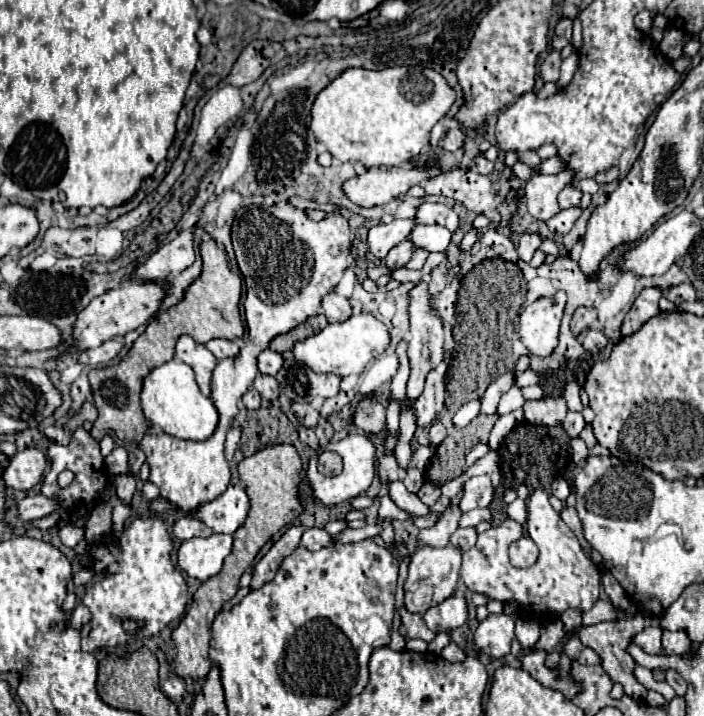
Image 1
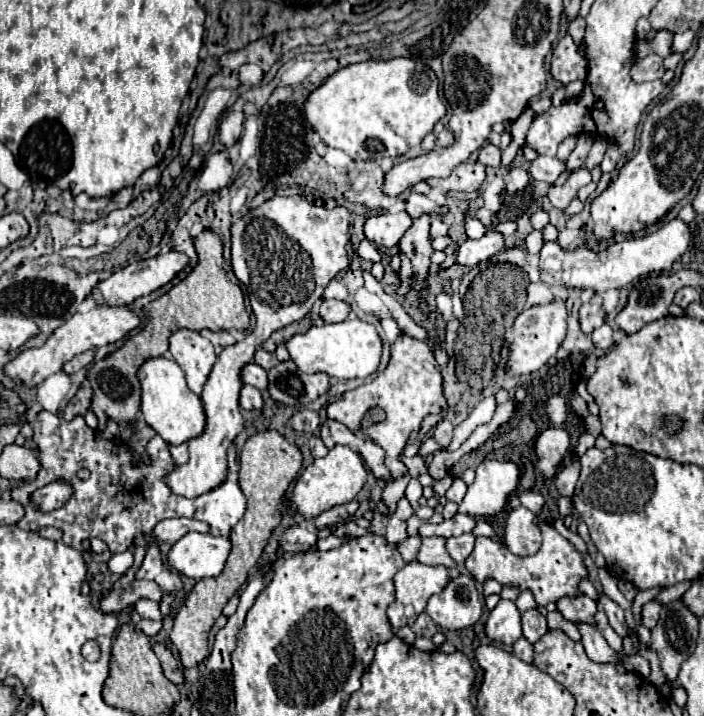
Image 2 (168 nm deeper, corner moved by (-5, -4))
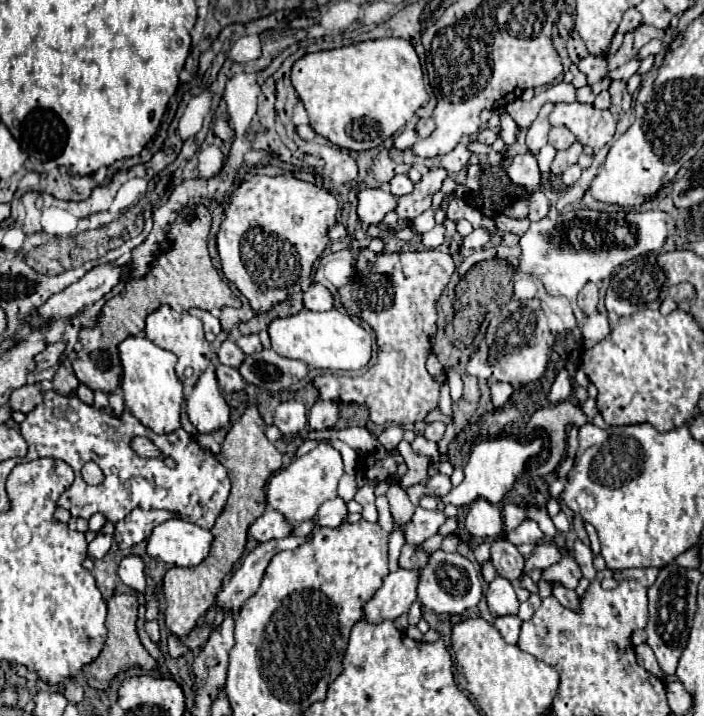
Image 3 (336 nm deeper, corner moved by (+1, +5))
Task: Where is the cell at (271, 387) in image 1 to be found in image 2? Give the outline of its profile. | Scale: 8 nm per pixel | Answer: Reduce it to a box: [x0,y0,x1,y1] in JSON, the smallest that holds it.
[241,364,267,392]

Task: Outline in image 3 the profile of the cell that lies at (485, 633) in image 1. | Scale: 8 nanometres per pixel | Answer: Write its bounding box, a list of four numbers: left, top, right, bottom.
[485,575,519,617]

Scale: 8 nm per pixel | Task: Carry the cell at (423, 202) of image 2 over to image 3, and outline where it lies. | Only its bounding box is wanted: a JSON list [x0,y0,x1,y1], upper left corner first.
[389,175,413,197]

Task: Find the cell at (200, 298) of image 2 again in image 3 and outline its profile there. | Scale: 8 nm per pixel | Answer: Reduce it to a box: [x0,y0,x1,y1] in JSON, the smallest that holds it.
[73,205,241,393]

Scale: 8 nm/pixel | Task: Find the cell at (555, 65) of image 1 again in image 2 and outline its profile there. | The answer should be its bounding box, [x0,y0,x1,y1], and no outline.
[551,34,587,84]

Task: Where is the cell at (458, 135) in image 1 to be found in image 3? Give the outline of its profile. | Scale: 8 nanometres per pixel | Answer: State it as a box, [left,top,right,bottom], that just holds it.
[415,117,435,139]

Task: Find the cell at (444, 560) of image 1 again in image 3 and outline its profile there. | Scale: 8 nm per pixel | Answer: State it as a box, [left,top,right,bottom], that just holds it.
[363,569,417,625]

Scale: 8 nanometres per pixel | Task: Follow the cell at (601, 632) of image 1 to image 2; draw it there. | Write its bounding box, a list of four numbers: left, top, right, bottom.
[557,596,597,626]

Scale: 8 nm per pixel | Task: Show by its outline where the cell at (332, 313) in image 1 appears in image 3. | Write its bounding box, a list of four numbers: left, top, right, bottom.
[303,283,333,311]

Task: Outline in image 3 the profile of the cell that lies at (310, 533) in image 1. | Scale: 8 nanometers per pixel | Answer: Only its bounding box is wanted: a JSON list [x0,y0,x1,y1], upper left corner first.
[249,509,293,543]

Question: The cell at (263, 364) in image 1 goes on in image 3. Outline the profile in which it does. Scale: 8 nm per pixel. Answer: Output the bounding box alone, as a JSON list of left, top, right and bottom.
[237,335,261,355]

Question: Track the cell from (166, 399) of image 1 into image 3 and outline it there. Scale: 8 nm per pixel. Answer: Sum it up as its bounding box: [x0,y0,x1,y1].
[119,337,183,433]

